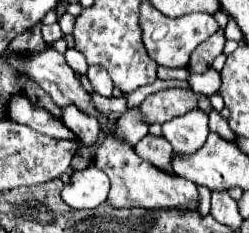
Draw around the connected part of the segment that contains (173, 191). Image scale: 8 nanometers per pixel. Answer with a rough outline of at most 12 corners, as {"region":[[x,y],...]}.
{"region":[[115,128],[95,154],[115,208],[195,208],[197,186],[141,160]]}

